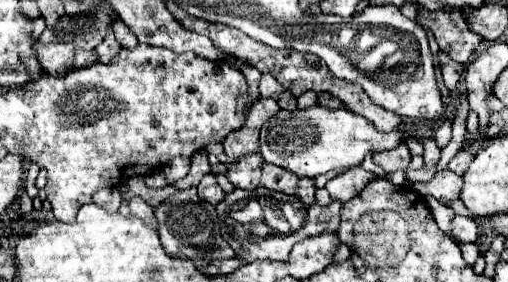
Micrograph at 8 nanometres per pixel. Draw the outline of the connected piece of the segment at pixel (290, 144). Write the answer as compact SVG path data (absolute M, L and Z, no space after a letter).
M312 105L308 109L278 111L268 119L260 131L260 153L268 163L284 167L298 177L316 177L334 169L358 167L366 153L376 153L378 149L392 149L406 137L406 131L380 133L370 121L354 115L350 109L330 111L322 105Z

